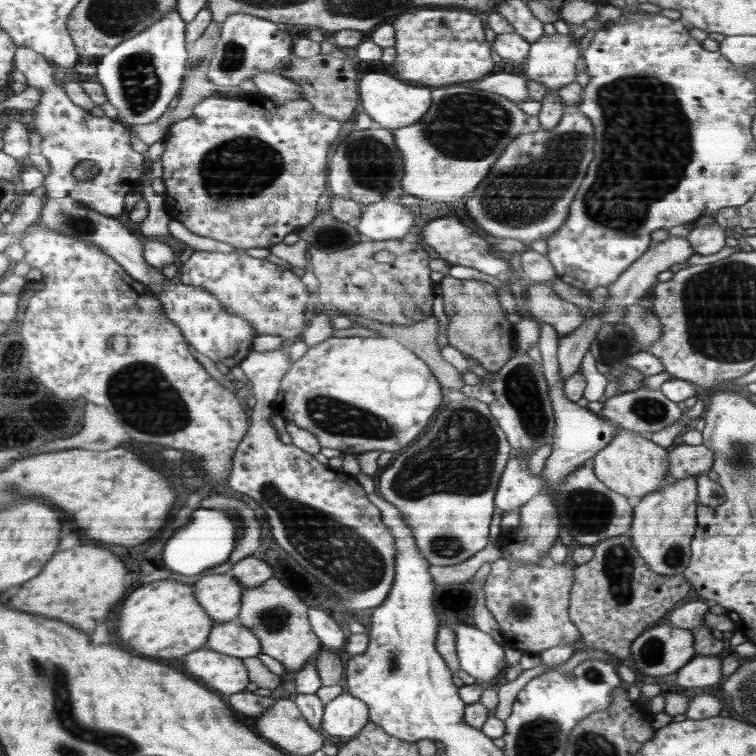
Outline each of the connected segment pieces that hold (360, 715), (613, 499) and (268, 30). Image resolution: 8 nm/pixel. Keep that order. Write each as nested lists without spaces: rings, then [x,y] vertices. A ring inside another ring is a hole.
[[[342,693],[324,705],[321,726],[332,736],[357,735],[369,722],[368,705],[350,693]]]
[[[588,459],[582,466],[566,474],[564,484],[554,492],[554,503],[558,509],[559,526],[566,526],[573,536],[574,545],[595,545],[600,541],[628,532],[633,519],[633,508],[628,497],[618,494],[598,480]]]
[[[230,14],[221,24],[220,38],[206,67],[207,76],[218,86],[236,86],[262,72],[282,75],[290,63],[290,49],[295,40],[287,31],[280,30],[278,23],[250,14]]]

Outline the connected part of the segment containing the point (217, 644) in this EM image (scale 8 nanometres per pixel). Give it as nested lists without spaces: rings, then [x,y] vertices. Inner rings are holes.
[[[238,617],[232,621],[216,624],[204,648],[240,659],[258,657],[261,654],[259,638],[246,629]]]

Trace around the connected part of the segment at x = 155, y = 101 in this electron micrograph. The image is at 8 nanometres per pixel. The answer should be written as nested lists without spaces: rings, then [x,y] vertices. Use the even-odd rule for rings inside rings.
[[[174,7],[160,21],[136,34],[132,40],[126,39],[116,45],[106,56],[97,60],[96,76],[98,76],[98,83],[104,86],[108,103],[118,109],[118,121],[124,119],[124,121],[134,123],[134,125],[154,122],[170,108],[172,99],[181,93],[188,62],[188,46],[185,42],[186,25],[184,19],[180,17],[178,9]]]

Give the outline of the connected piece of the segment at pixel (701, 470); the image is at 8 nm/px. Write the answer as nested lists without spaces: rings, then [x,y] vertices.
[[[675,443],[669,448],[668,474],[681,479],[688,475],[707,474],[712,468],[714,454],[704,444],[692,446]]]

